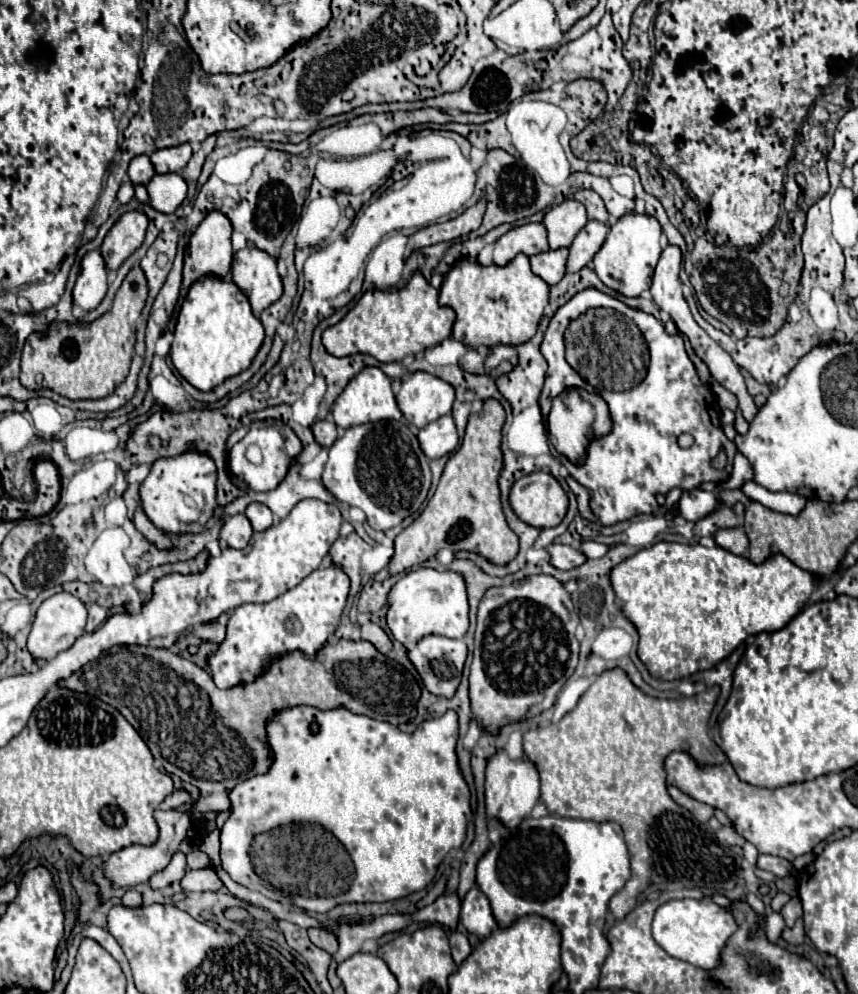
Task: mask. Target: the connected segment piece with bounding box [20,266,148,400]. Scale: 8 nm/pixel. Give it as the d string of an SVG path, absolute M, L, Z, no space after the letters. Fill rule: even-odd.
M134 266L118 288L112 308L106 316L94 320L94 324L70 326L62 322L50 324L42 334L30 334L22 352L20 384L28 390L50 388L70 400L98 400L110 396L128 376L136 344L136 320L146 304L146 296L146 278L142 270Z

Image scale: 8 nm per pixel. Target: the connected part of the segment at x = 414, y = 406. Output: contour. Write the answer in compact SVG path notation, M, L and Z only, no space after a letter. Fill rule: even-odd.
M414 372L402 382L396 402L408 424L422 428L428 422L452 412L454 388L436 376Z

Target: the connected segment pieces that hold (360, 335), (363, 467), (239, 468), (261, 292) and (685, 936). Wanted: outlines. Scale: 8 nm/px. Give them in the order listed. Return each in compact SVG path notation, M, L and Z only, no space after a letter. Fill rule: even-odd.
M416 272L402 290L366 292L356 306L336 324L324 330L322 344L328 354L336 358L352 354L368 354L378 362L400 362L408 354L424 352L452 336L454 310L438 304L438 290L434 290L420 272Z
M382 420L352 426L328 450L322 482L342 504L356 506L366 514L374 530L390 530L414 514L428 496L430 468L418 438L402 420Z
M262 420L262 422L250 424L246 428L234 430L230 434L230 438L226 440L226 450L228 450L228 470L230 470L230 474L236 476L238 480L242 480L244 484L248 484L248 488L254 490L254 492L268 492L270 488L274 488L274 484L278 484L278 480L282 480L282 476L286 476L286 470L288 470L290 462L302 450L302 442L292 432L292 428L288 428L284 422ZM250 444L258 444L260 450L262 450L264 460L258 466L246 460L246 448Z
M248 246L234 254L232 282L246 294L254 316L274 304L282 296L282 280L276 270L276 260Z
M712 898L668 900L656 910L652 920L652 936L670 956L704 970L718 966L722 944L730 938L730 932L734 932L734 928L736 924L732 914L726 908L718 906Z

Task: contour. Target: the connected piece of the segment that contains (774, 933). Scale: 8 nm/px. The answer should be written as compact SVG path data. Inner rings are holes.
M772 912L766 918L766 934L768 934L768 940L770 942L776 942L780 938L782 930L784 930L784 918L778 912Z

